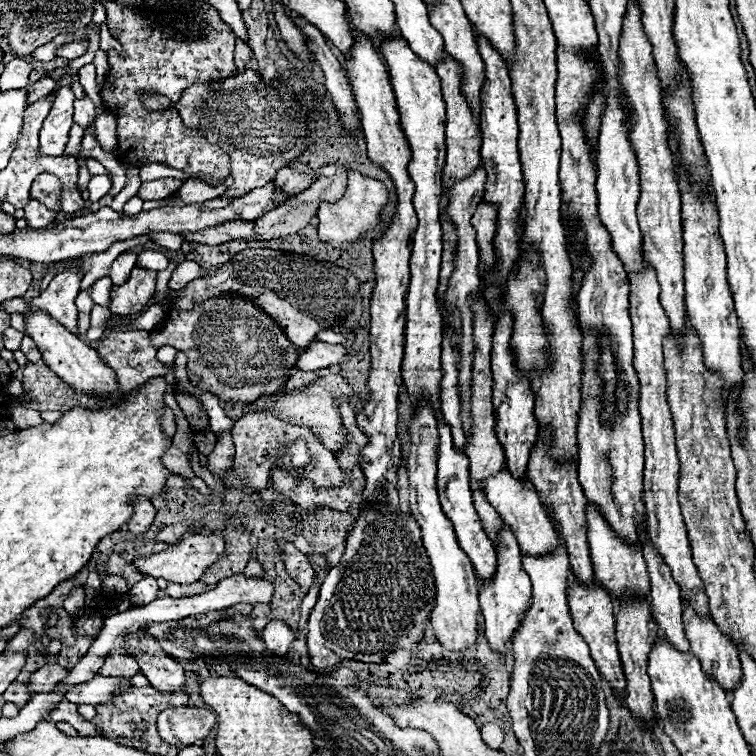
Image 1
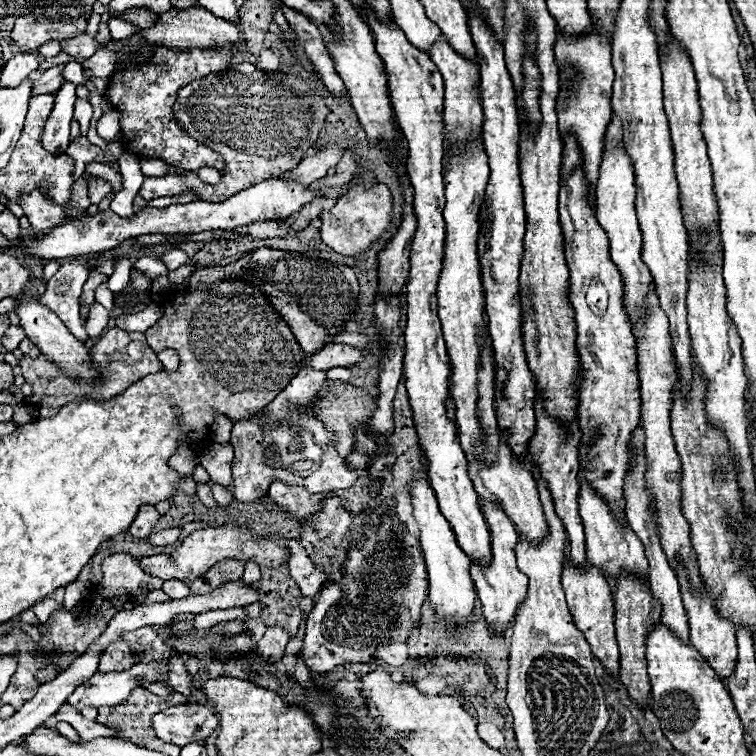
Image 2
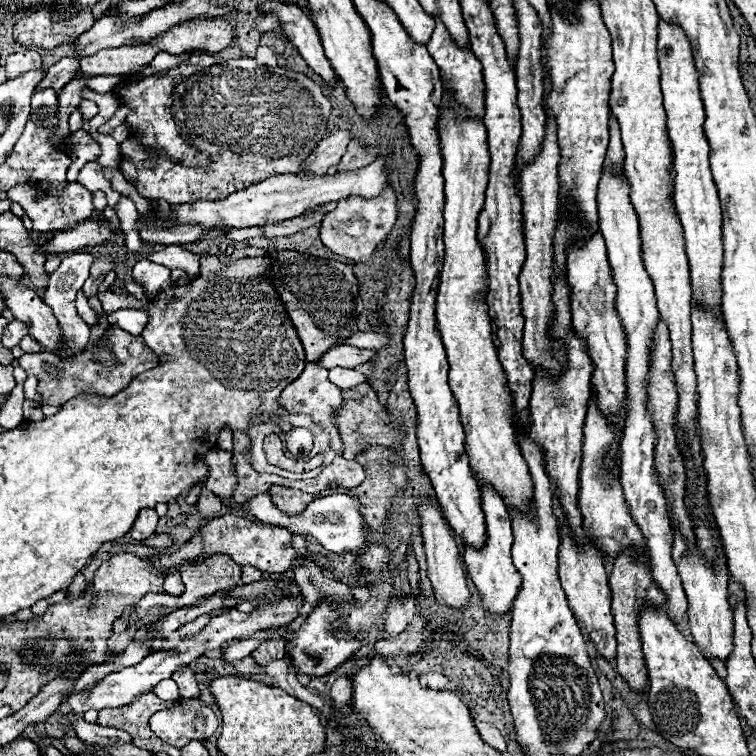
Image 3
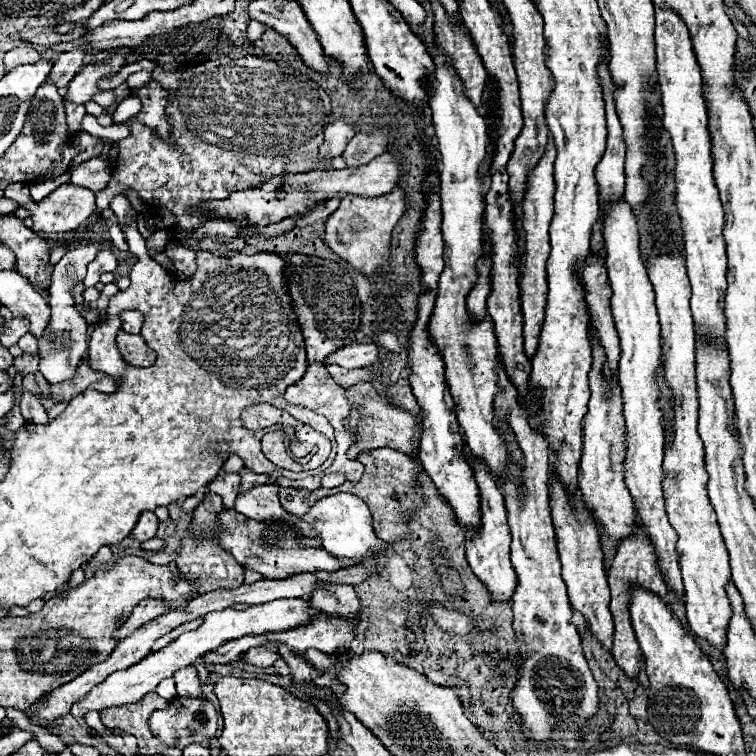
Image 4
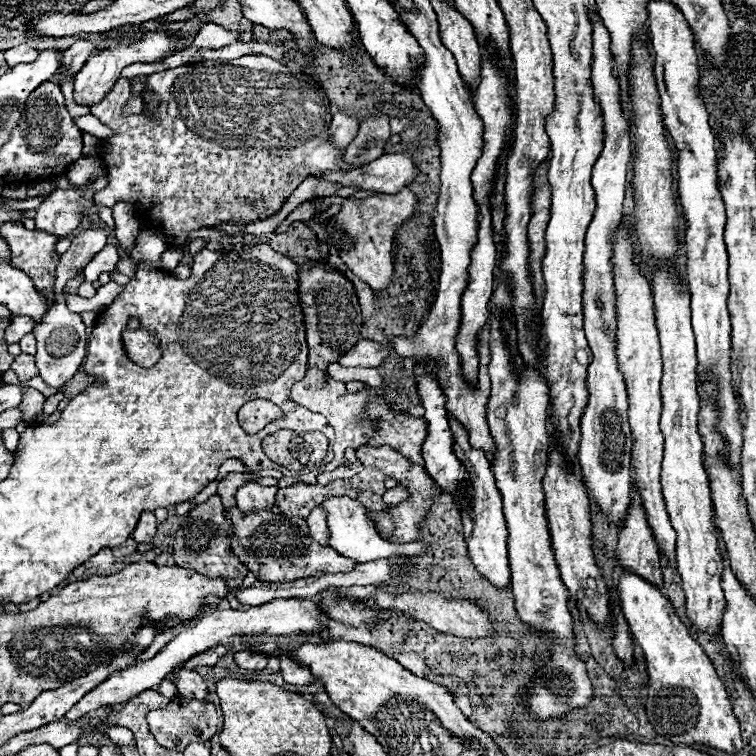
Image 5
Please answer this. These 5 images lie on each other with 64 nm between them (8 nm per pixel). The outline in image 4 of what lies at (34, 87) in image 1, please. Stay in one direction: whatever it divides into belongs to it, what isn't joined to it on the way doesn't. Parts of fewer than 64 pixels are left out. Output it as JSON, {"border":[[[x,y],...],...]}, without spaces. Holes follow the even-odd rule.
{"border":[[[76,48],[74,52],[64,52],[58,56],[58,60],[54,62],[54,68],[48,76],[48,84],[54,84],[58,90],[64,90],[68,86],[68,82],[78,74],[78,70],[82,68],[86,58],[86,48]]]}

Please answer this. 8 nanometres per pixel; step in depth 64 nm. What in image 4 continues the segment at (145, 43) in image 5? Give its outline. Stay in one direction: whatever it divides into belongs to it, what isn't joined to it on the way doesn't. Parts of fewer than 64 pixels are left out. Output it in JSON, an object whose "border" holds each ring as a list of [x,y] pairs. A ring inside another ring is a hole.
{"border":[[[114,56],[104,64],[96,64],[96,66],[86,66],[82,72],[78,72],[74,76],[74,80],[68,84],[64,100],[70,100],[74,104],[86,104],[92,100],[92,96],[98,92],[98,80],[104,76],[112,76],[116,74],[122,66],[124,66],[124,58],[122,56]]]}

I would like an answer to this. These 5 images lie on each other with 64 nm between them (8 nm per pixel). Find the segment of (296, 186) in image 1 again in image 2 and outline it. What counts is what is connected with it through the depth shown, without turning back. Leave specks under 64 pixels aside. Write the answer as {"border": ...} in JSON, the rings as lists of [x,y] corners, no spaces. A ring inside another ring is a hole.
{"border":[[[330,146],[322,152],[318,152],[316,156],[302,158],[302,162],[294,170],[284,172],[284,176],[280,176],[280,180],[296,180],[300,184],[312,184],[318,178],[326,176],[326,170],[330,166],[336,166],[340,158],[342,158],[342,150],[338,146]]]}

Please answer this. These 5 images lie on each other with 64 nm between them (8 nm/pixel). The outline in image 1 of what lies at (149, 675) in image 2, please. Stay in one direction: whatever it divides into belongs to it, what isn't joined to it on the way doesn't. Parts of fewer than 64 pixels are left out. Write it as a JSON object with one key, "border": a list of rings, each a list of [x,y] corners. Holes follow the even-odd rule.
{"border":[[[94,676],[94,680],[82,682],[66,690],[66,700],[74,704],[108,704],[116,690],[128,688],[130,682],[118,676]]]}

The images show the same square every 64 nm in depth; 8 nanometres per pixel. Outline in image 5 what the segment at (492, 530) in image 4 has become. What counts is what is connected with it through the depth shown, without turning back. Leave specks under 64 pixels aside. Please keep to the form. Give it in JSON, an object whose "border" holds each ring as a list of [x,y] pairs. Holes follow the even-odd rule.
{"border":[[[450,416],[450,426],[454,432],[454,452],[460,458],[460,462],[466,466],[470,474],[470,490],[472,490],[472,502],[466,512],[462,512],[464,520],[464,534],[466,534],[466,546],[468,546],[468,556],[476,570],[490,580],[496,588],[508,588],[510,586],[510,562],[508,562],[508,528],[506,520],[502,514],[502,496],[494,484],[494,474],[488,458],[484,456],[482,450],[476,450],[468,444],[468,434],[462,428],[462,424]]]}

